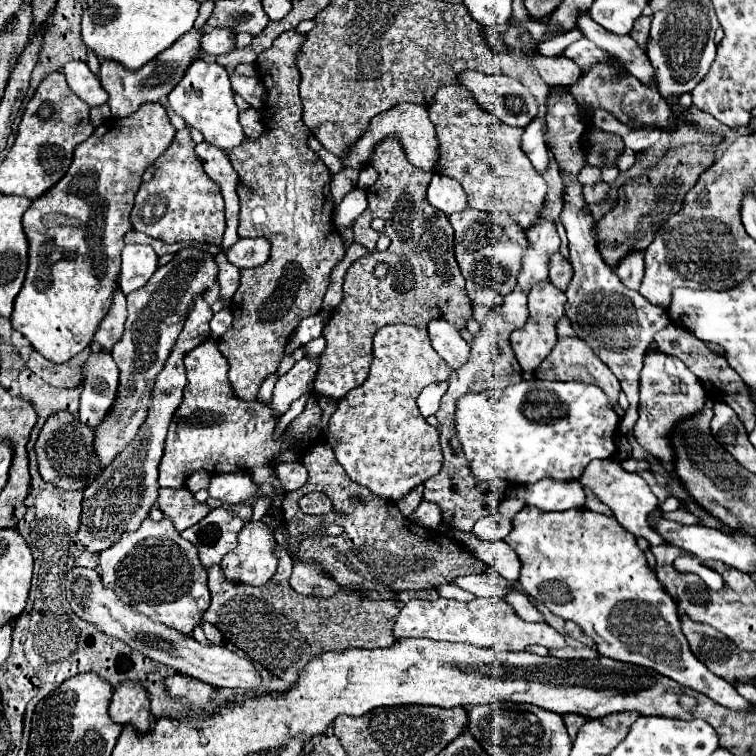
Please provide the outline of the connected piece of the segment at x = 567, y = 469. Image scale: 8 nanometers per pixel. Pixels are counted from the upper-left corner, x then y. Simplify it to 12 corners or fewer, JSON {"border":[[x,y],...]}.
{"border":[[521,381],[457,399],[479,481],[577,479],[613,457],[599,387]]}

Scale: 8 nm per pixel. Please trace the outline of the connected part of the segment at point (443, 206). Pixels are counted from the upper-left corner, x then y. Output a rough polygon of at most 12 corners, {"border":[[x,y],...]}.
{"border":[[439,173],[427,199],[445,215],[463,211],[467,195],[461,183]]}

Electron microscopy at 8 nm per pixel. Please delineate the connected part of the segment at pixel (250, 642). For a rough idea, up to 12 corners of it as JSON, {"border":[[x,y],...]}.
{"border":[[289,554],[265,587],[209,569],[219,627],[291,685],[323,653],[391,647],[397,601],[305,597]]}

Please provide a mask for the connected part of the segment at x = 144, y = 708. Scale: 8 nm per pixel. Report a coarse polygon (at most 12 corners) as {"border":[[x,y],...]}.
{"border":[[125,681],[111,697],[113,723],[151,731],[147,691]]}

